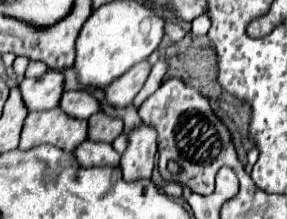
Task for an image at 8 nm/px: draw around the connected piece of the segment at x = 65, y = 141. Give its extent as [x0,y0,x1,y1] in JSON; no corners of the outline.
[20,108,88,152]

